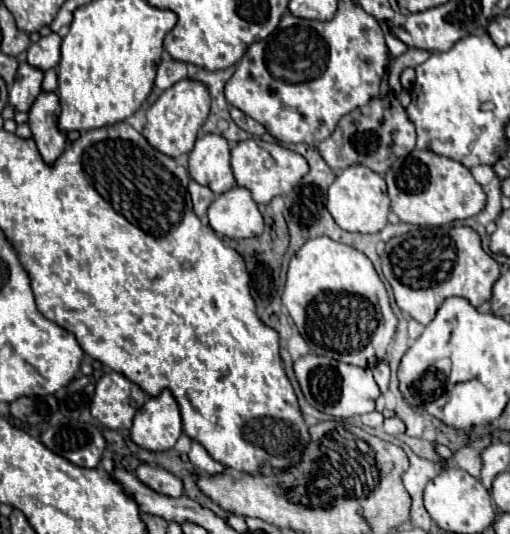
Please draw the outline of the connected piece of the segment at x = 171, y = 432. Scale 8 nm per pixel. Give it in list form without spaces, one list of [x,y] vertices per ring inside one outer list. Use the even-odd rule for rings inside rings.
[[[169,391],[149,397],[135,413],[131,439],[135,445],[149,451],[167,451],[181,435],[179,405]]]

